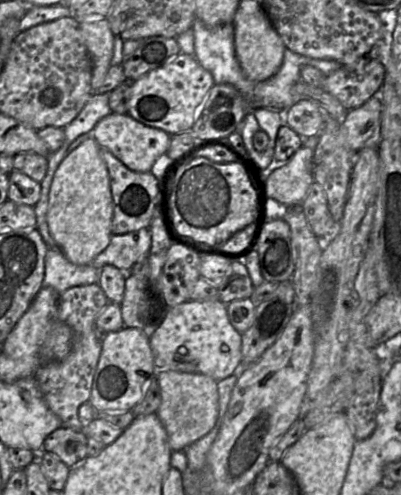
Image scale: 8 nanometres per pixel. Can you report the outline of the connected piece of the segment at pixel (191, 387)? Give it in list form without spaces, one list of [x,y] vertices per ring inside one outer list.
[[[158,369],[161,403],[157,413],[162,422],[172,451],[184,450],[208,433],[218,417],[218,385],[208,375],[196,372],[181,372]]]

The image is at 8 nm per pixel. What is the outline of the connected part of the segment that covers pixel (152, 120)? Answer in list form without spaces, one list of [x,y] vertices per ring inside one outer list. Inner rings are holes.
[[[180,52],[180,54],[171,59],[168,63],[149,71],[131,82],[131,97],[129,100],[128,114],[135,120],[147,126],[164,130],[170,135],[190,132],[196,121],[198,111],[206,100],[213,85],[215,85],[215,82],[212,74],[200,65],[195,56]]]

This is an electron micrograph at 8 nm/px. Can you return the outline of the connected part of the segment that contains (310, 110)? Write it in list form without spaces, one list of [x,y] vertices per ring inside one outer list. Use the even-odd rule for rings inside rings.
[[[300,100],[284,112],[284,123],[302,138],[319,135],[324,112],[310,100]]]

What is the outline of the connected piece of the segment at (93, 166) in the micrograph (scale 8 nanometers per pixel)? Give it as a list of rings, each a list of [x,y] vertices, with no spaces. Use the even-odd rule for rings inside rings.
[[[94,138],[84,140],[59,164],[50,186],[47,224],[63,255],[73,264],[87,265],[109,244],[113,199],[107,166]]]

